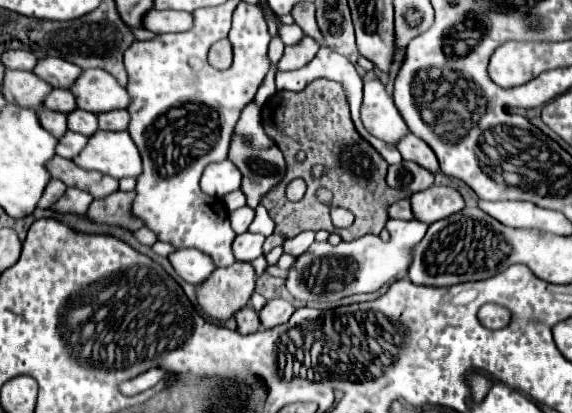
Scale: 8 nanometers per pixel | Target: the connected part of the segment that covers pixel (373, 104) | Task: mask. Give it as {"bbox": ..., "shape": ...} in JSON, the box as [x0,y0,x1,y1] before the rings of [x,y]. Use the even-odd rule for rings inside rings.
{"bbox":[361,78,407,144],"shape":[[[379,78],[365,80],[361,120],[373,136],[379,136],[387,144],[397,144],[397,140],[407,134],[407,124]]]}

